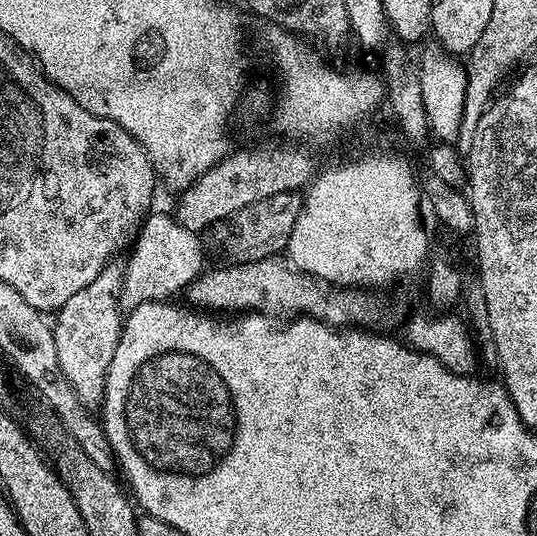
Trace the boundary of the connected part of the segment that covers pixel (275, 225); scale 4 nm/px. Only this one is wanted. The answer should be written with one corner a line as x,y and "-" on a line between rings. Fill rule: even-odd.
281,192
270,195
238,210
236,214
218,220
208,230
206,240
211,246
228,256
235,263
258,261
260,258
283,253
290,243
292,230
302,209
303,195
297,192

